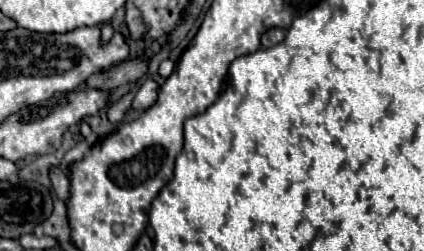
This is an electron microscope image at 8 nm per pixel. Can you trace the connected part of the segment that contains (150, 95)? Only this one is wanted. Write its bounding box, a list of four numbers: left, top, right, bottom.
[131,80,159,110]

